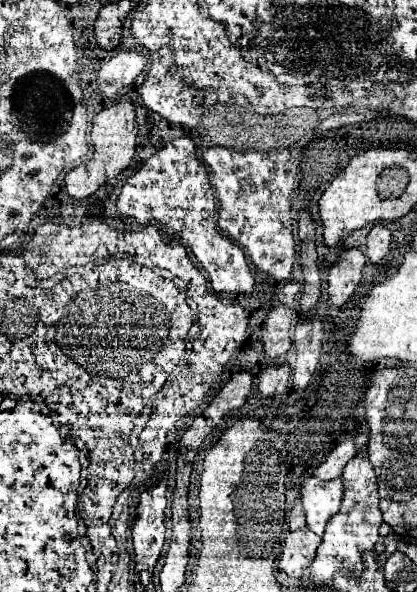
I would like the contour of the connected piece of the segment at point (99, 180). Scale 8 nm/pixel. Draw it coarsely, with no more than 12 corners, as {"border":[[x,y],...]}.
{"border":[[128,95],[93,117],[86,159],[66,175],[84,199],[124,171],[136,149]]}

